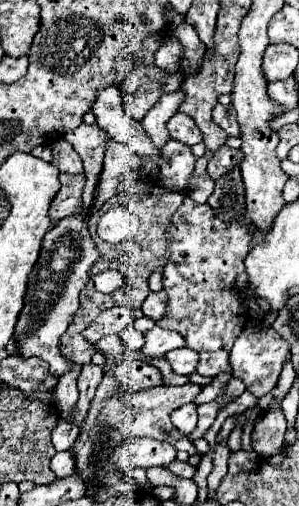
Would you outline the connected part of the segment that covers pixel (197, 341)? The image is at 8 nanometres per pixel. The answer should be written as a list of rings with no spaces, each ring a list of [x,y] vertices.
[[[184,199],[170,219],[168,227],[170,261],[164,271],[164,291],[168,293],[166,315],[156,323],[164,329],[176,331],[186,339],[186,347],[200,355],[196,371],[214,377],[222,371],[232,371],[228,353],[250,319],[240,305],[240,293],[234,289],[234,279],[244,271],[244,257],[250,251],[252,229],[240,223],[226,225],[220,221],[210,205],[200,205]]]

